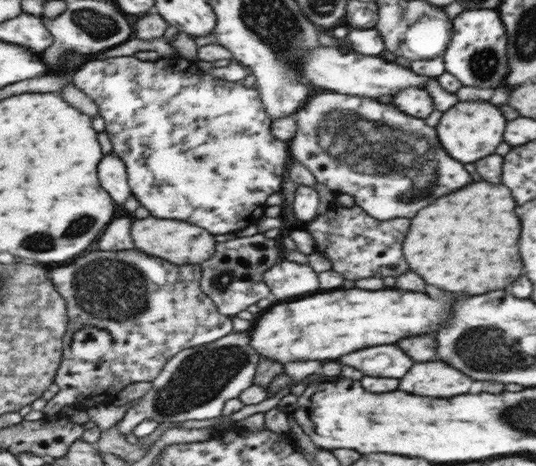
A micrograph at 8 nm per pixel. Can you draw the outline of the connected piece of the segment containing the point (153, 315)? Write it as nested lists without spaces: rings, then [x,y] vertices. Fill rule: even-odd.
[[[132,249],[132,251],[118,251],[118,253],[104,253],[104,250],[85,253],[74,263],[65,263],[50,271],[50,278],[56,289],[67,300],[69,315],[68,333],[64,340],[64,355],[62,365],[58,370],[55,383],[59,387],[58,395],[48,400],[43,408],[44,415],[60,414],[64,408],[76,405],[80,409],[116,402],[120,392],[128,385],[140,382],[153,382],[176,354],[188,348],[214,343],[230,335],[232,317],[224,315],[215,301],[203,290],[203,267],[196,265],[172,265],[164,259],[148,257],[146,253]],[[84,327],[100,327],[112,331],[115,349],[102,355],[96,363],[83,364],[74,359],[72,340],[76,332]]]

